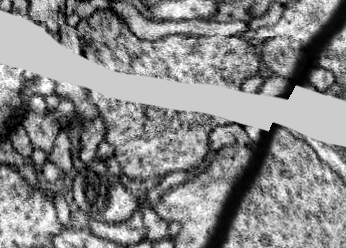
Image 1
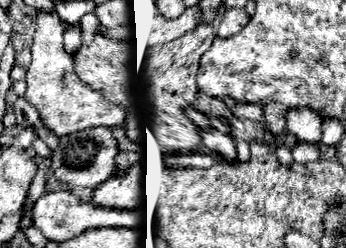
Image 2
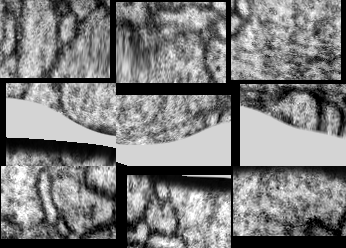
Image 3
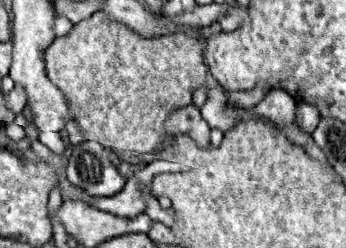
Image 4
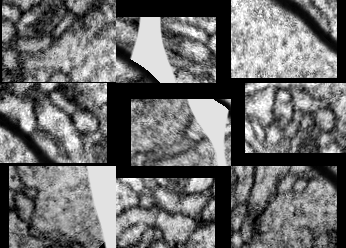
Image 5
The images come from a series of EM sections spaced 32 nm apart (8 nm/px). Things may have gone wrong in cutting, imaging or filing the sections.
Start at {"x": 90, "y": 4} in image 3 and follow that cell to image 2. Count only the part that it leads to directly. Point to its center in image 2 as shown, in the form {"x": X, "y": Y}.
{"x": 89, "y": 24}

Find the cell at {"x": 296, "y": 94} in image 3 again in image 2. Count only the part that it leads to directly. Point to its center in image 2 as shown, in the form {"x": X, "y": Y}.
{"x": 308, "y": 128}

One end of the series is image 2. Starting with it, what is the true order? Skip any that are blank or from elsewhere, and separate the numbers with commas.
2, 3, 4, 1, 5

